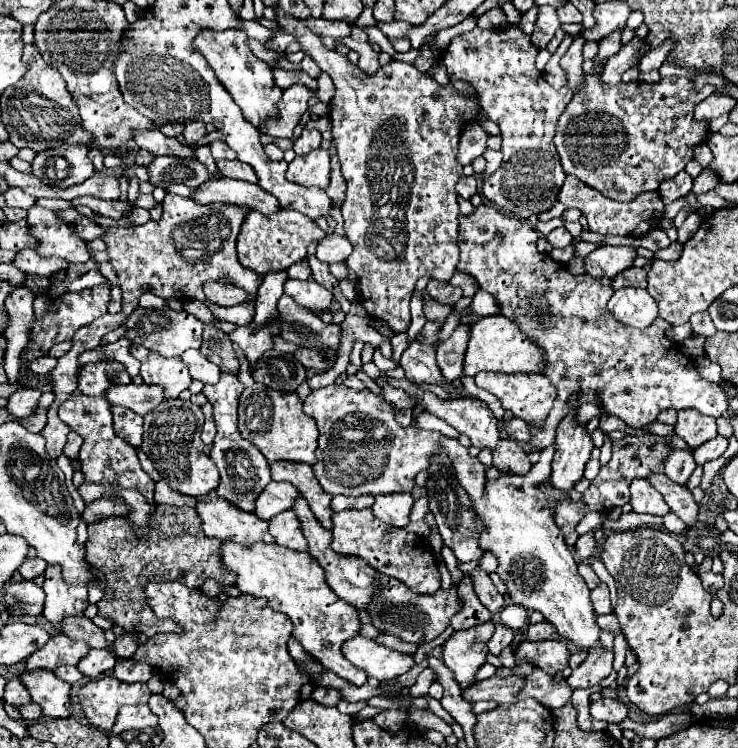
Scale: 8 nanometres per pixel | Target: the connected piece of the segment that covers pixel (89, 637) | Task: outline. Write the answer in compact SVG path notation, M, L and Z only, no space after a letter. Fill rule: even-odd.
M69 615L69 617L63 619L61 627L63 627L63 633L69 639L75 639L75 641L83 639L83 641L89 643L89 647L95 647L95 649L105 649L107 647L107 641L103 637L105 633L93 621L89 621L87 617Z

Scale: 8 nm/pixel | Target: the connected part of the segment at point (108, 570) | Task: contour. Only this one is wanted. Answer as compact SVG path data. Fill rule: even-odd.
M159 505L159 527L147 539L131 539L131 527L123 517L107 517L99 523L89 525L87 539L87 563L97 567L107 579L107 593L97 603L99 615L109 619L115 625L121 625L125 631L135 633L135 595L143 593L147 581L181 581L187 587L201 587L205 579L213 577L223 585L233 585L231 575L219 567L219 539L207 537L201 529L197 511L193 507L171 507ZM131 603L131 607L125 607ZM109 613L109 615L107 615ZM127 615L129 619L121 619Z

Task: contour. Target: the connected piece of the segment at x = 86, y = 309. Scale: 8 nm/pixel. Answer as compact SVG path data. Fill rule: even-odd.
M99 285L99 287L83 289L83 291L77 291L77 293L65 293L65 295L61 297L61 303L59 303L57 307L55 307L55 305L49 305L49 313L45 315L43 321L35 321L35 325L33 325L33 329L31 329L29 345L27 345L27 347L23 349L23 353L21 353L23 363L25 363L25 361L33 361L33 359L45 355L45 353L51 349L51 345L55 345L55 343L69 341L71 335L73 335L79 327L83 327L83 325L91 323L93 319L97 319L99 315L107 313L107 301L109 301L109 299L111 299L111 295L109 295L109 285Z

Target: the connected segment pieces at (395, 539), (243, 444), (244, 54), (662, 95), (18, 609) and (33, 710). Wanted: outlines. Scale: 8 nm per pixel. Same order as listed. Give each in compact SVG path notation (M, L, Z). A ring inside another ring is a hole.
M347 509L341 513L333 513L331 521L333 521L331 549L335 553L363 559L369 567L377 569L379 573L403 581L415 593L435 593L441 587L437 561L431 555L431 551L427 555L427 545L419 539L419 535L379 521L371 513L371 509Z
M221 373L219 383L203 387L207 401L213 405L213 421L217 425L217 435L211 449L211 459L215 461L221 475L217 493L229 499L231 503L235 503L239 509L253 511L255 495L259 495L259 491L267 487L271 475L269 475L267 459L263 459L263 453L255 445L245 441L237 431L237 401L241 397L241 391L243 391L243 383L237 379L237 375L229 375L229 373Z
M201 29L197 37L193 39L195 49L207 59L209 67L213 69L215 77L223 83L223 87L229 91L233 101L241 107L243 117L253 125L253 127L263 127L269 119L277 119L277 103L281 101L283 91L273 83L271 67L263 61L259 61L251 49L245 43L245 31L241 29L227 29L227 31L211 31L211 29Z
M603 63L595 65L597 75L585 77L587 87L579 95L573 95L565 113L559 117L555 147L559 151L561 165L567 175L581 179L585 185L591 185L609 199L615 199L619 203L629 203L645 191L659 189L661 181L671 179L685 169L687 161L693 157L691 147L701 143L707 133L705 123L693 121L693 109L713 91L711 87L703 87L703 91L691 91L691 85L687 83L685 77L661 79L657 83L645 83L645 81L617 83L615 87L611 87L611 91L603 91L603 87L599 87L601 69Z
M15 581L3 587L3 591L11 591L11 611L9 615L41 615L45 593L33 581Z
M34 702L19 708L19 711L22 717L26 720L28 719L29 721L38 721L42 715L40 706Z

